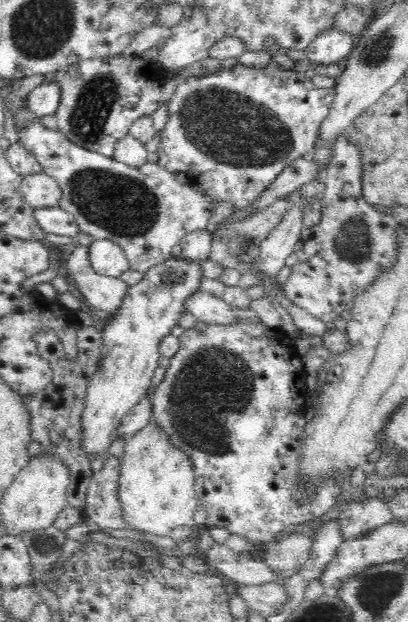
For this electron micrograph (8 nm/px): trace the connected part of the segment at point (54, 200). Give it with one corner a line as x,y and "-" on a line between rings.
41,172
24,176
20,193
27,204
34,209
40,209
58,206
62,190
53,177

